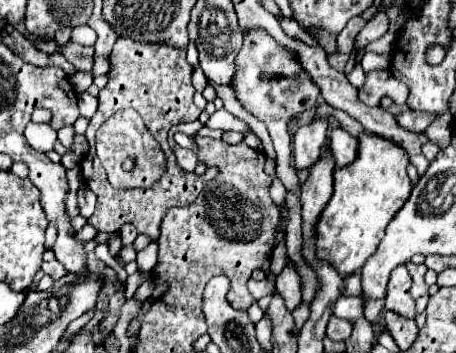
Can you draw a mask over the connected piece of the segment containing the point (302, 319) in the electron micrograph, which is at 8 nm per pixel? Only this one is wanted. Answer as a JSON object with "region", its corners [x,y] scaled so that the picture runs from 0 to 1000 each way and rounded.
{"region":[[[662,853],[658,867],[643,878],[638,890],[645,898],[651,932],[658,938],[680,895],[680,878],[675,867]]]}

